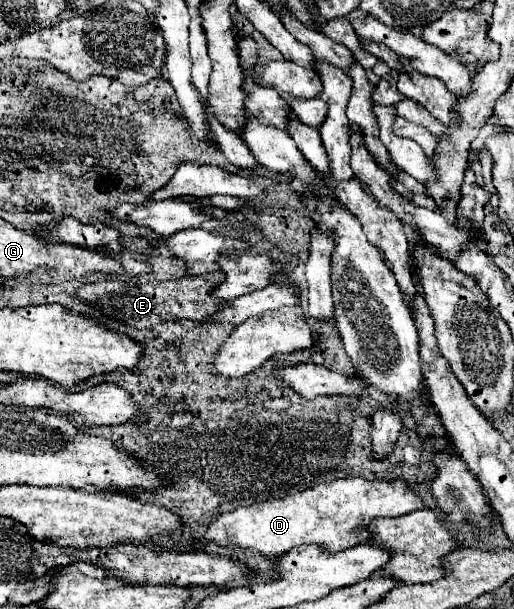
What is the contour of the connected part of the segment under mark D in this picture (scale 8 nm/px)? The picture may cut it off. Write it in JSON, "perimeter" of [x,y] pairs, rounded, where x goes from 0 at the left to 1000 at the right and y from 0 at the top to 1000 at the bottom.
{"perimeter":[[[671,783],[656,790],[632,790],[621,793],[605,803],[593,803],[586,810],[558,810],[558,816],[535,816],[535,823],[512,823],[500,829],[484,833],[465,833],[449,842],[434,842],[422,852],[411,856],[399,885],[422,888],[426,895],[461,895],[461,898],[488,898],[512,911],[527,915],[547,915],[547,908],[558,908],[562,901],[589,895],[589,892],[609,892],[625,895],[632,901],[663,905],[679,901],[695,892],[706,892],[722,882],[718,875],[718,859],[733,849],[776,849],[796,839],[811,839],[823,833],[823,823],[811,806],[796,803],[788,787],[768,787],[768,790],[714,790],[706,783]]]}

